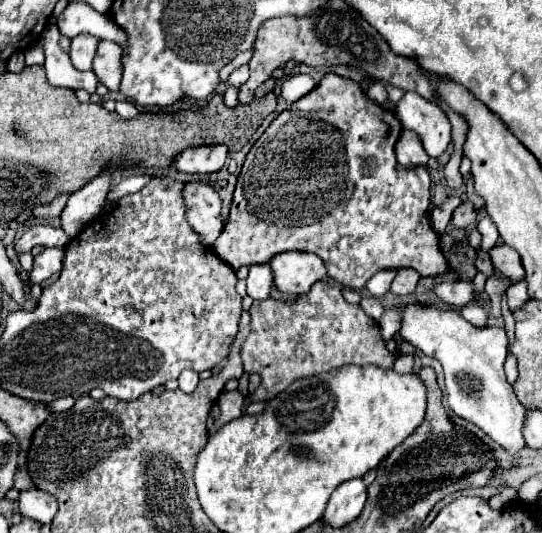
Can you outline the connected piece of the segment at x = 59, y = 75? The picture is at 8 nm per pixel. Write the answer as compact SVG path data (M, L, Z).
M48 23L42 35L42 45L46 53L46 75L48 81L56 87L68 87L68 89L86 89L88 93L96 93L98 79L92 71L78 71L72 63L70 57L58 47L58 27L54 23Z

